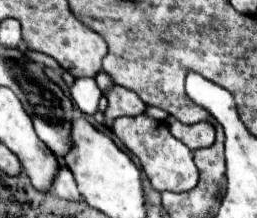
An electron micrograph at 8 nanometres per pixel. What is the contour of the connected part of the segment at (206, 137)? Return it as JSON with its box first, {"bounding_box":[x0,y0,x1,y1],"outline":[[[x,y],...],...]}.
{"bounding_box":[166,117,214,151],"outline":[[[174,117],[166,119],[166,125],[170,133],[182,141],[188,149],[196,151],[202,147],[210,147],[214,143],[214,127],[210,123],[194,123],[194,125],[184,125]]]}

